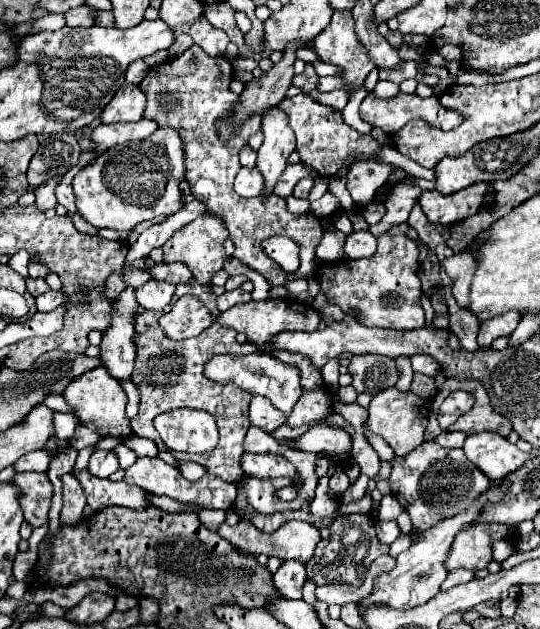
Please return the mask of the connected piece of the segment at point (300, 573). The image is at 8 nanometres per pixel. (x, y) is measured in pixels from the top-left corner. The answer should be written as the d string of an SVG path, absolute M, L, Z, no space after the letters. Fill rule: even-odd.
M285 561L273 575L273 585L283 591L285 599L302 599L303 583L307 579L305 565L301 561Z

